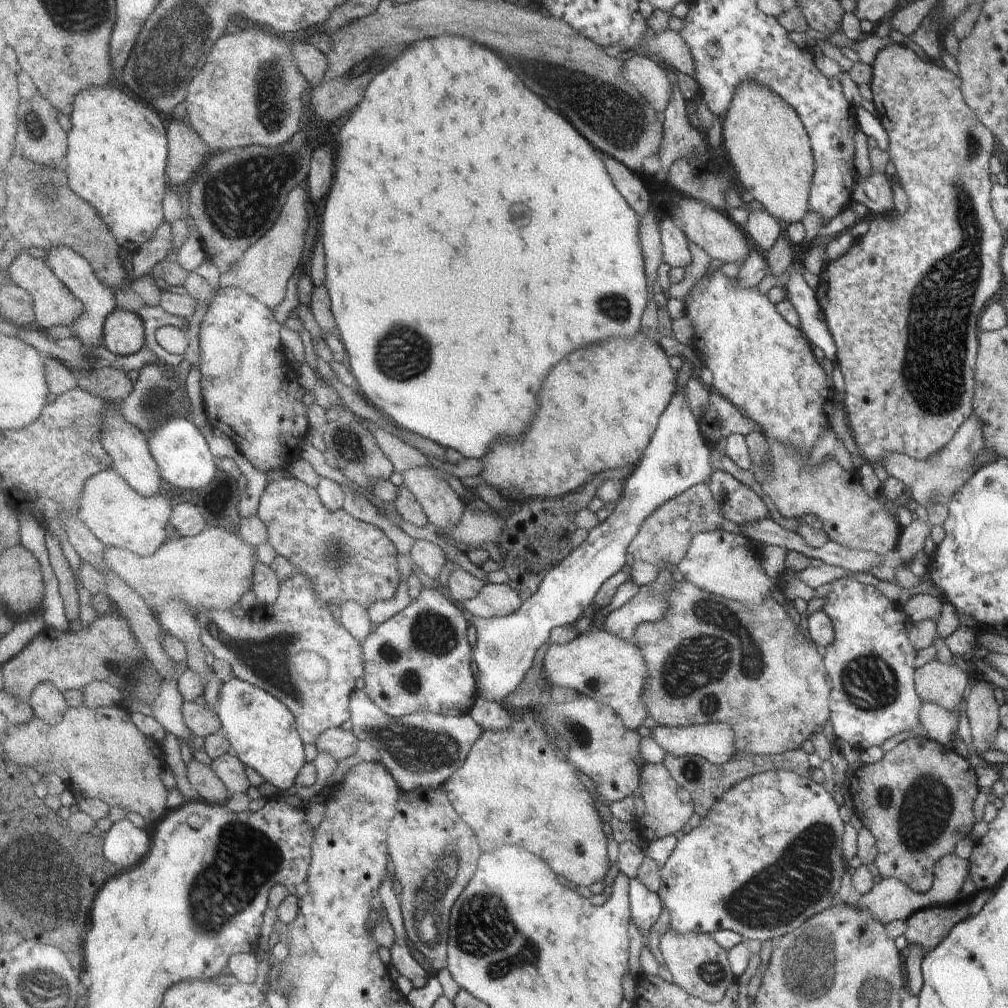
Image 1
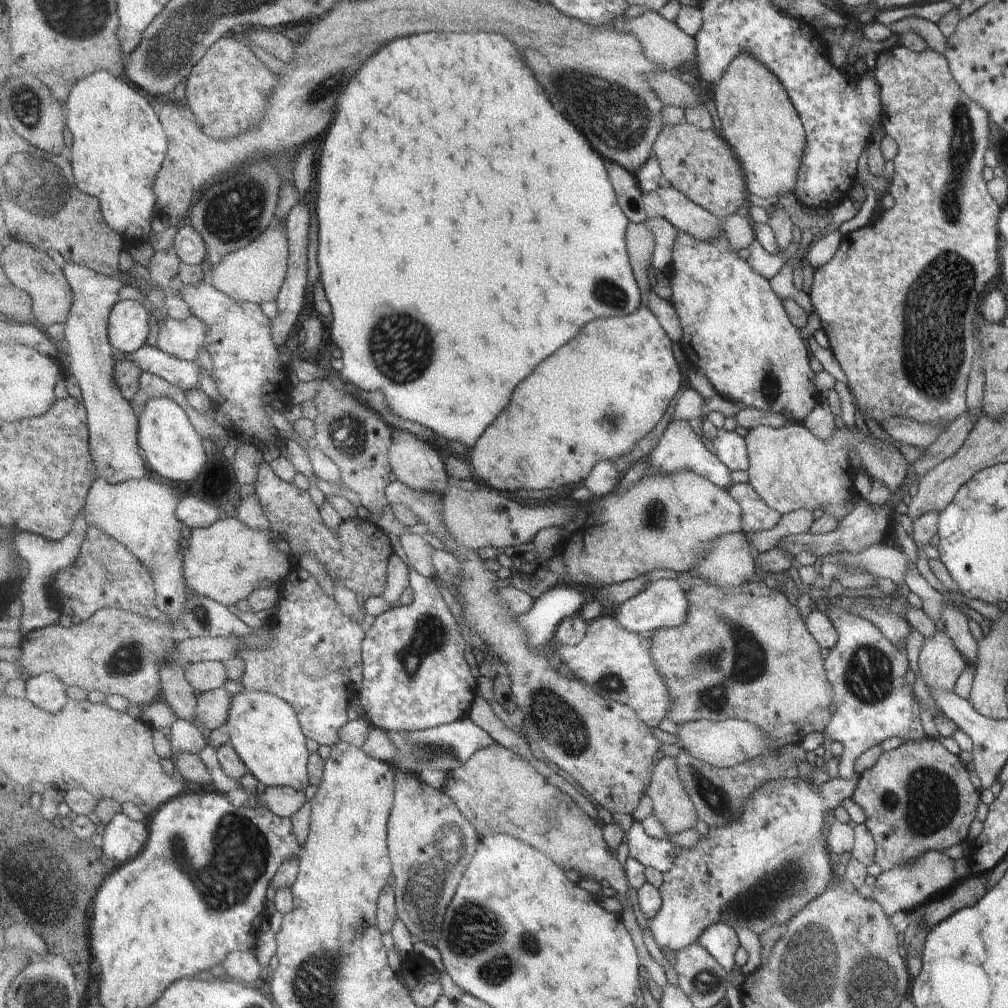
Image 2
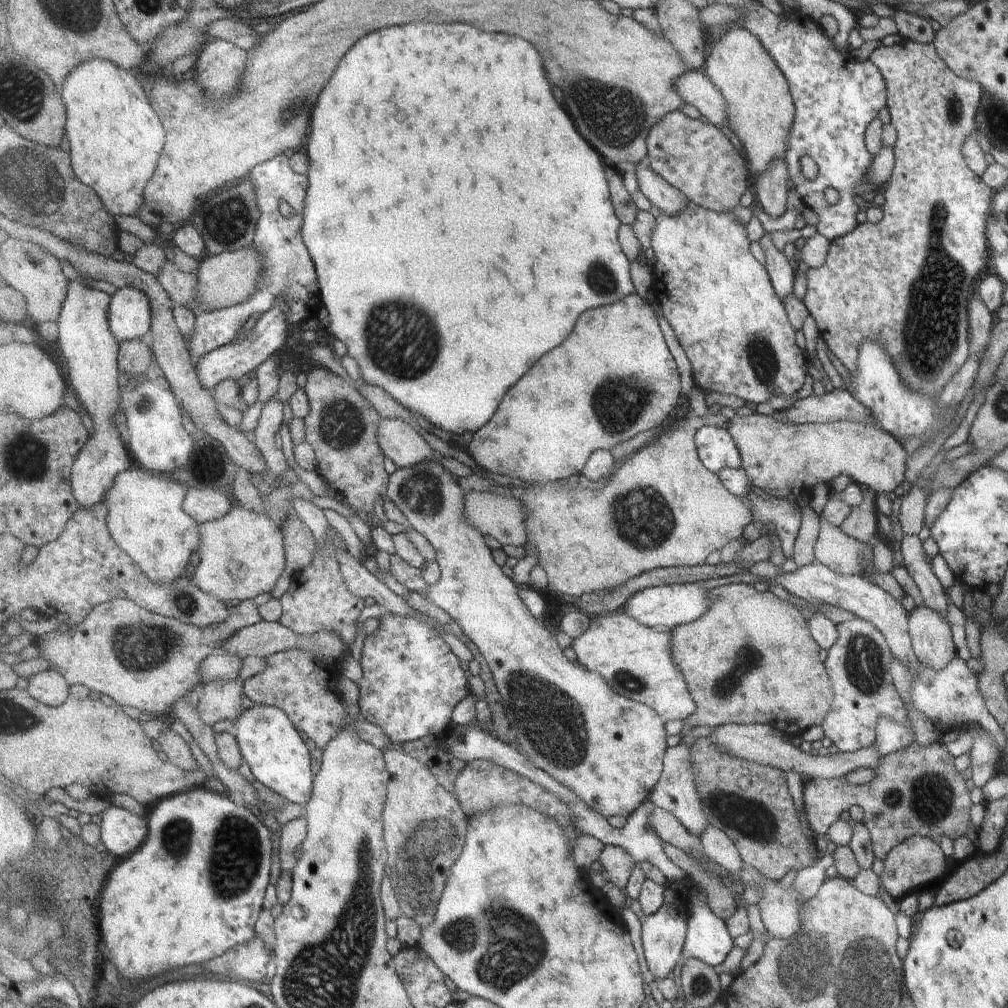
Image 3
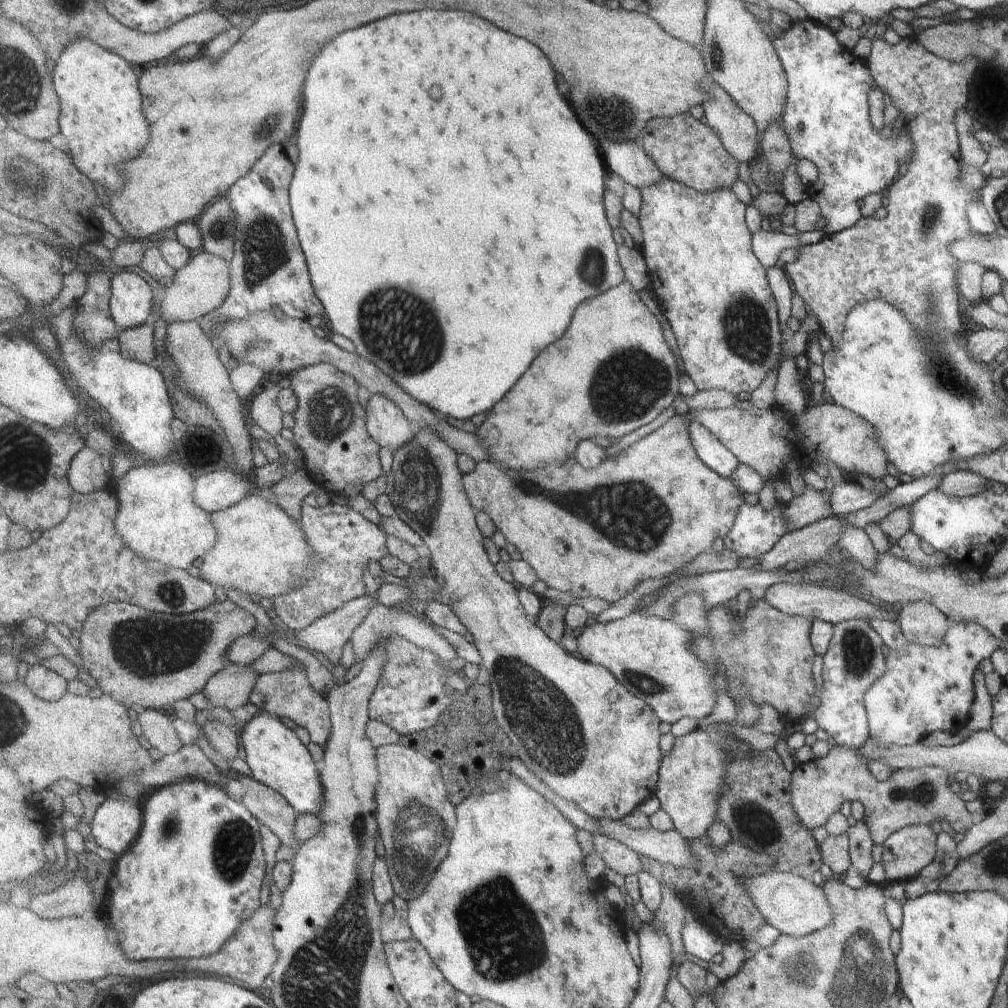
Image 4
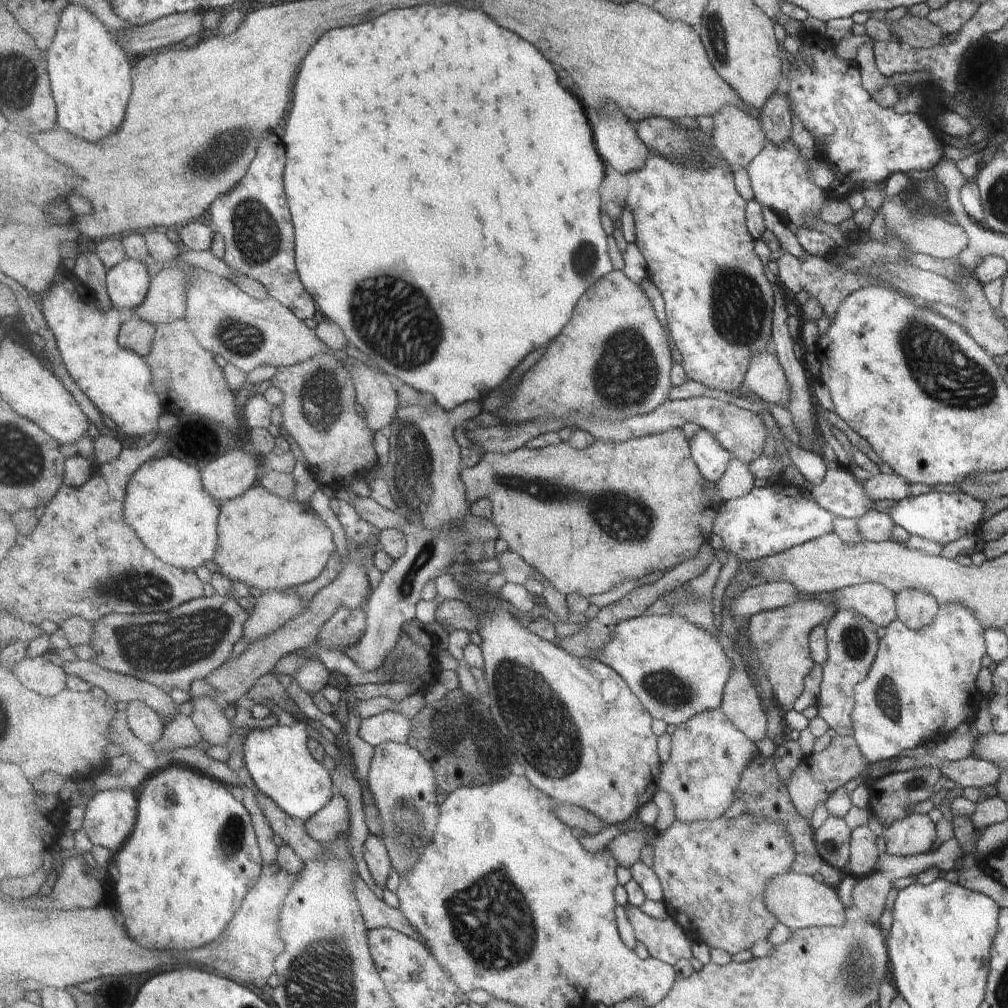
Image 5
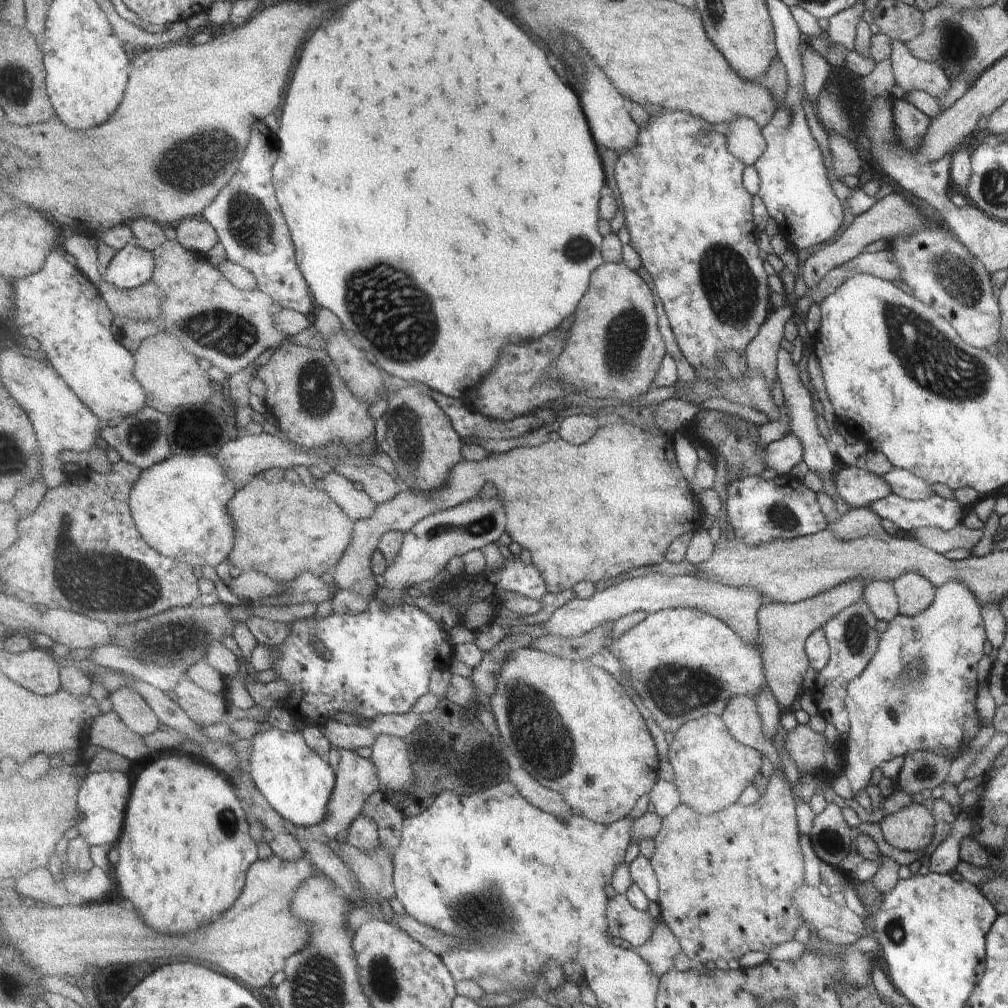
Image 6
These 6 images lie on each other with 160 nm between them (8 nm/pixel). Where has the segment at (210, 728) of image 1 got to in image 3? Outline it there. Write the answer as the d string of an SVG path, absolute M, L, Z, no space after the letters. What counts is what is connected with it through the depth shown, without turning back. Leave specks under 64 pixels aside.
M235 678L233 681L211 681L205 683L204 691L198 702L202 718L209 726L221 721L236 721L243 710L241 696L244 694L244 681Z

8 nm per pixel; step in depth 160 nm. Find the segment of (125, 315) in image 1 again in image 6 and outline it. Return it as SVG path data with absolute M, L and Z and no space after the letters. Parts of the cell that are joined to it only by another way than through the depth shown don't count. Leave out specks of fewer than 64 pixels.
M137 243L120 250L104 270L104 278L118 289L132 291L154 277L154 254Z

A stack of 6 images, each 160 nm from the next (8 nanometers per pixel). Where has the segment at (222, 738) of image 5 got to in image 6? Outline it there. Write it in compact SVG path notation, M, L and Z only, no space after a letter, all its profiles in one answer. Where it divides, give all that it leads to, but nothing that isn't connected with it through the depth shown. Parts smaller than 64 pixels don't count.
M187 676L180 679L174 692L183 710L203 728L227 720L229 706L226 705L224 696L207 692Z

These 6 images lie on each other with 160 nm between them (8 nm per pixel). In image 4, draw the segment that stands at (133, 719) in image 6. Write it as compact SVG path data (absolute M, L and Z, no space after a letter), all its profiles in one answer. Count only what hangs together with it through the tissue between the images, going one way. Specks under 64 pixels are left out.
M147 709L138 719L146 740L163 754L175 754L185 747L173 721L160 711Z

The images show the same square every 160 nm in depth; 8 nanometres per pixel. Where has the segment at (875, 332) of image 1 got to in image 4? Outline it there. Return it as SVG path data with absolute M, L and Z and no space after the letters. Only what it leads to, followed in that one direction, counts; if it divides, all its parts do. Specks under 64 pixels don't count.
M902 38L898 43L889 45L883 39L871 40L870 52L867 58L864 60L871 73L871 78L874 80L875 86L883 94L887 94L887 98L891 100L890 104L901 116L902 122L902 134L908 137L908 142L912 146L912 153L909 155L906 162L907 171L905 174L900 175L897 180L890 182L890 185L885 188L884 191L884 205L886 209L886 216L882 219L873 219L861 217L857 222L850 226L848 229L836 232L835 234L825 235L819 242L812 245L805 245L799 247L798 257L795 262L784 264L782 269L789 279L792 290L797 292L799 298L803 300L805 306L811 309L811 313L815 315L815 320L818 324L819 334L825 334L831 342L831 348L835 349L840 341L843 329L844 320L847 313L849 313L857 305L861 305L866 301L872 301L873 299L883 300L889 303L889 306L901 311L909 324L916 329L916 332L927 341L943 341L948 336L959 334L959 328L961 328L961 320L959 320L959 306L957 305L957 288L954 279L956 271L956 258L948 251L948 243L952 243L955 239L964 239L969 233L970 229L965 209L968 202L978 200L978 191L974 191L970 186L962 183L960 179L960 152L958 147L958 138L956 135L956 128L954 125L955 114L959 111L965 110L965 104L967 104L967 84L971 80L971 76L975 72L975 59L973 57L967 57L959 63L949 62L945 59L940 59L934 54L928 53L915 38Z

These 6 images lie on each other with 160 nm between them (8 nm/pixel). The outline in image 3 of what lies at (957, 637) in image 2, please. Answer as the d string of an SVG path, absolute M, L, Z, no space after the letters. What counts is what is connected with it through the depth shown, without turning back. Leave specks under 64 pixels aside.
M903 534L899 546L903 567L919 589L924 606L936 612L947 623L947 597L931 571L930 558L924 553L919 538Z

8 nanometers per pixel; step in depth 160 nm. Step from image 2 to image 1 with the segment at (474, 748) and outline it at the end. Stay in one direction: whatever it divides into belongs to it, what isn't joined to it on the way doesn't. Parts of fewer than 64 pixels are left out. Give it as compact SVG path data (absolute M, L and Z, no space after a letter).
M361 689L352 694L350 710L351 730L359 740L366 740L383 752L385 766L405 791L439 789L450 780L453 772L465 764L473 745L484 731L470 714L446 717L421 711L398 717L390 715Z

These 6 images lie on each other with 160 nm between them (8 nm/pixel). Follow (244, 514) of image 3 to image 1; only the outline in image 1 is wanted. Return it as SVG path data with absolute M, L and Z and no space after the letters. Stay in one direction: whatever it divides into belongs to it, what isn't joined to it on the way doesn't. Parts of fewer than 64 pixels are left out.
M207 527L201 534L183 537L164 542L159 549L148 557L142 557L133 551L103 546L106 565L116 572L133 590L140 594L145 602L155 609L157 605L165 605L168 598L184 602L193 611L201 609L215 609L229 611L239 606L243 594L253 590L253 570L255 570L255 548L246 543L241 535L233 534L222 527Z

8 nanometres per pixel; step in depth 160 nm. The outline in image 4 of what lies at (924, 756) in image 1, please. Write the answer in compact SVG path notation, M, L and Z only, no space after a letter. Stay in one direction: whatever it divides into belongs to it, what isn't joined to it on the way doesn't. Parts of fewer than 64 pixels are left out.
M833 746L829 748L825 757L813 760L812 764L795 763L794 769L790 773L790 805L802 825L811 831L814 828L823 827L826 820L829 820L833 813L838 812L841 802L845 802L845 800L860 802L864 808L862 821L867 825L873 844L881 845L890 834L900 828L919 824L929 826L932 820L945 820L955 833L965 834L974 824L960 795L952 793L949 789L947 775L946 770L942 768L922 766L918 769L895 769L884 781L876 781L868 771L867 764L863 762L860 755L856 754L856 749Z

